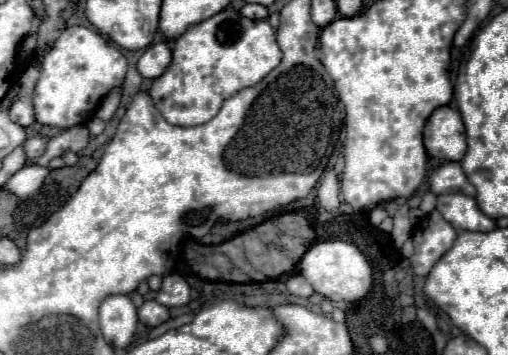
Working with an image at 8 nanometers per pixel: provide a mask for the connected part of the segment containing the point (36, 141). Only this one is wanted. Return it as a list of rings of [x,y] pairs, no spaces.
[[[33,136],[25,142],[25,154],[27,158],[39,158],[45,152],[47,146],[47,138],[45,136]]]

